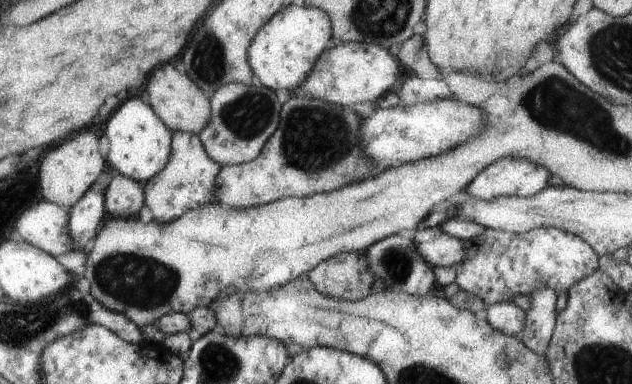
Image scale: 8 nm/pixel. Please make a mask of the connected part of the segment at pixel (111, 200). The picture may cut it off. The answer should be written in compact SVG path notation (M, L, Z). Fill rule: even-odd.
M112 173L112 181L105 190L105 209L113 218L137 217L144 204L143 184Z

